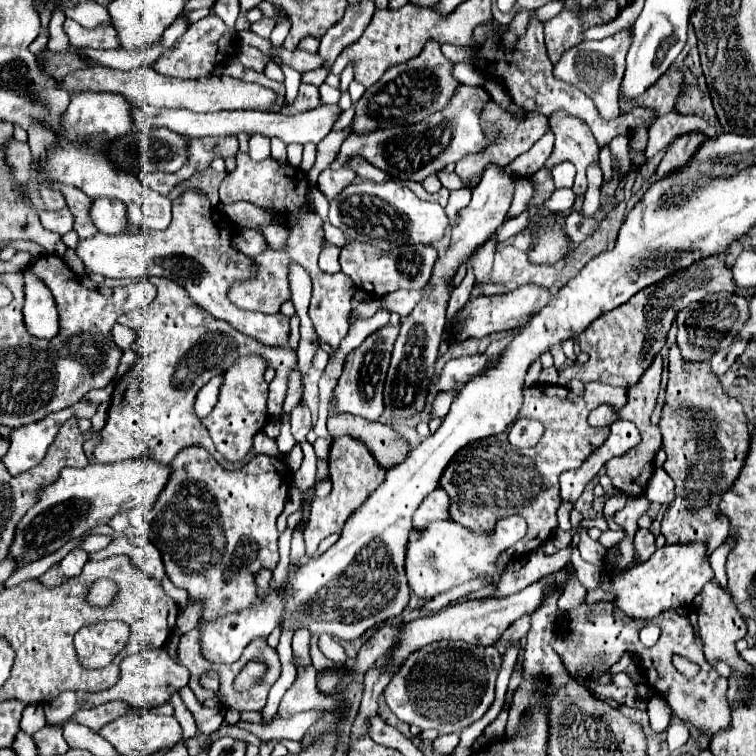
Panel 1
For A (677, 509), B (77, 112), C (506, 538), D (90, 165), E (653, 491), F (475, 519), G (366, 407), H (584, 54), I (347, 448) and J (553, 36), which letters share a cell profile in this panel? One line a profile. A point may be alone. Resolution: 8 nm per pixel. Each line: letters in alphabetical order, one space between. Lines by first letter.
A
B D
C
E
F
G
H
I
J

